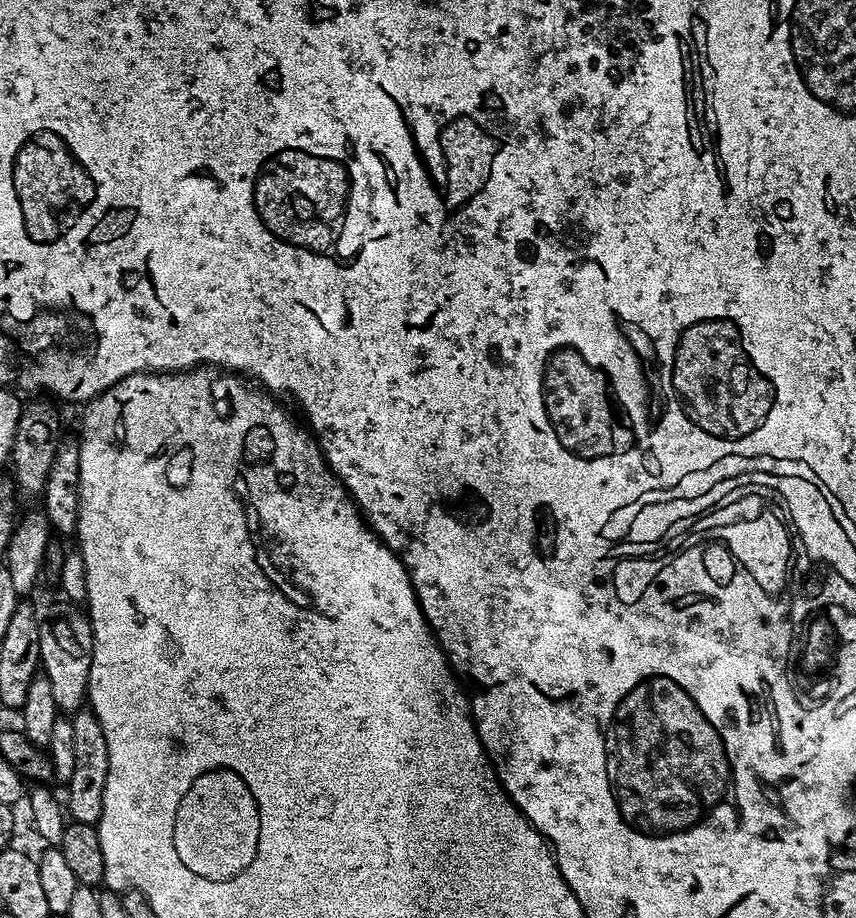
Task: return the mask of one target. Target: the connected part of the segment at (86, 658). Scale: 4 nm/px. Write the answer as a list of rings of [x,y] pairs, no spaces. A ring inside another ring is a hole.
[[[63,602],[40,625],[40,666],[42,675],[50,678],[54,702],[64,714],[80,711],[88,695],[88,679],[92,665],[92,621],[87,611],[72,602]]]

